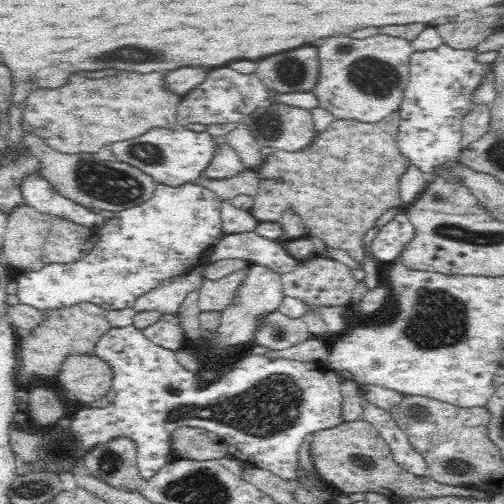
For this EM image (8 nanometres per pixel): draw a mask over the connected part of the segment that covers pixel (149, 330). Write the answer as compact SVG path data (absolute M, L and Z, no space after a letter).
M162 314L160 320L143 328L142 334L156 346L164 347L170 352L185 346L187 340L180 321L174 314Z

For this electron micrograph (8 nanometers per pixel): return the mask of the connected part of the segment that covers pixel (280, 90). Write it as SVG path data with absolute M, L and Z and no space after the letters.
M302 46L258 60L254 74L273 95L313 93L319 66L318 48Z

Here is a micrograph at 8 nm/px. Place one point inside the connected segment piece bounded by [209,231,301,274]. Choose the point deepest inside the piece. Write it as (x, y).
(247, 246)

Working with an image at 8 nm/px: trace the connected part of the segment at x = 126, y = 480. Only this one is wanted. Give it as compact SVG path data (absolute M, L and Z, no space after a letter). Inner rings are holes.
M116 439L88 452L82 465L87 474L102 484L122 492L135 492L142 485L136 456L133 442Z

